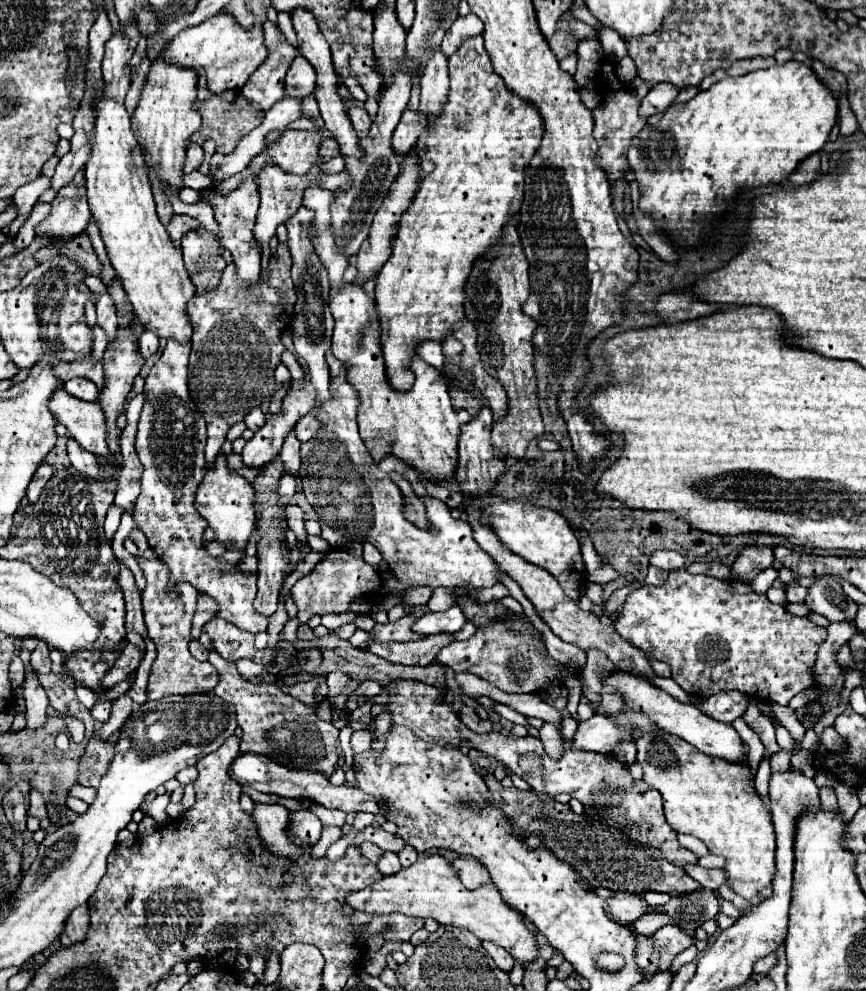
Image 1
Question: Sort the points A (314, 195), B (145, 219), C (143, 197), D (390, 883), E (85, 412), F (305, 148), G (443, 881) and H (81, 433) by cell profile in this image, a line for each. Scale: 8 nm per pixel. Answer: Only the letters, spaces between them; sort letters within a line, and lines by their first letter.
A
B C
D G
E H
F

